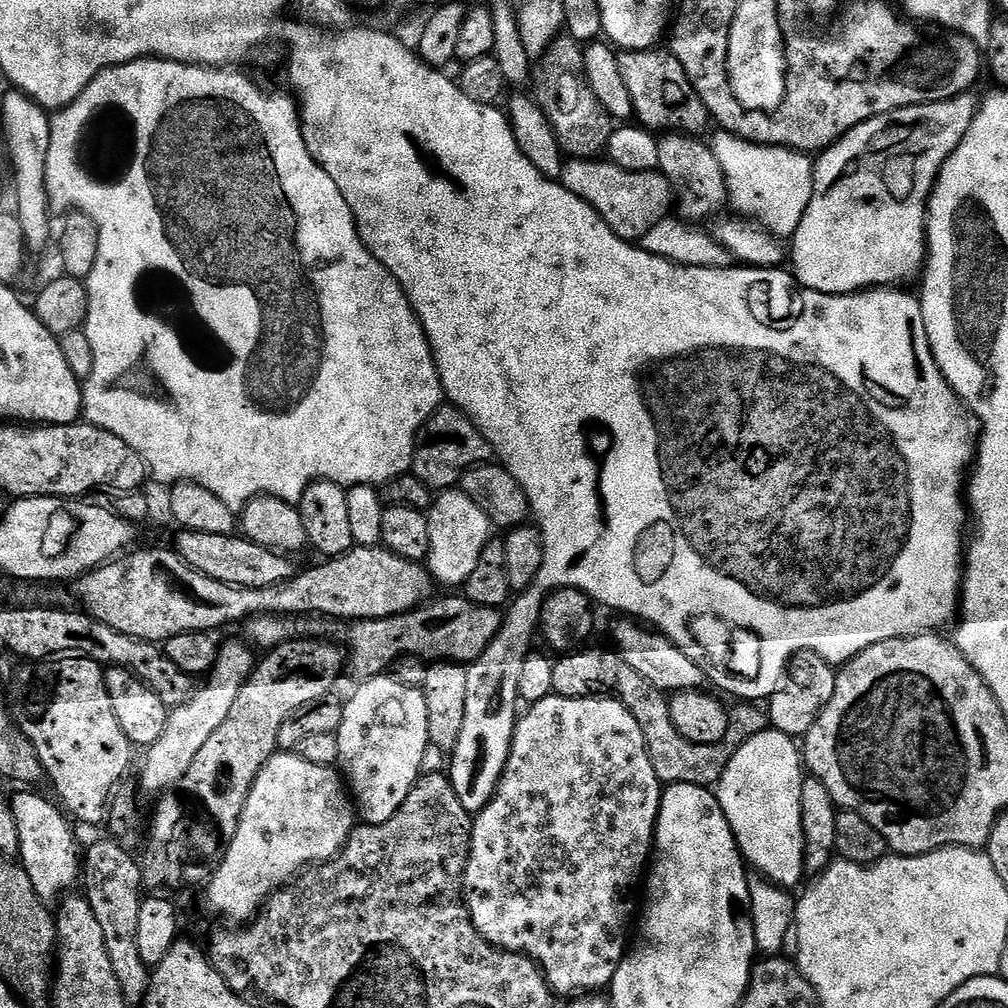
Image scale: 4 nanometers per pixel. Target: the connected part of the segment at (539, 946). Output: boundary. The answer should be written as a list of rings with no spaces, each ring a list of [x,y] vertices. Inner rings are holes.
[[[553,694],[546,698],[542,698],[542,702],[531,705],[527,711],[528,713],[526,713],[525,716],[523,713],[516,721],[510,758],[506,762],[502,778],[496,783],[496,793],[492,795],[491,802],[489,802],[481,812],[475,813],[472,822],[472,841],[470,842],[470,850],[468,851],[468,859],[464,865],[464,903],[467,904],[468,912],[472,915],[474,926],[478,932],[482,934],[482,938],[486,938],[486,942],[490,942],[496,948],[502,948],[506,952],[519,952],[529,956],[529,958],[539,966],[540,971],[544,974],[544,979],[548,981],[548,985],[552,987],[553,992],[557,994],[565,994],[564,992],[572,992],[571,994],[592,994],[597,990],[607,989],[609,985],[611,985],[614,974],[620,965],[620,961],[624,959],[626,949],[629,947],[630,928],[628,932],[628,919],[632,916],[632,904],[630,901],[624,900],[624,895],[635,886],[636,879],[638,879],[640,875],[640,879],[645,875],[646,865],[649,863],[650,853],[653,851],[656,838],[656,819],[658,818],[658,810],[660,809],[662,785],[658,778],[658,774],[654,774],[654,766],[650,762],[650,754],[646,750],[646,742],[642,738],[642,726],[638,726],[638,718],[634,718],[634,714],[630,714],[630,710],[626,710],[626,706],[622,706],[622,702],[611,700],[605,696],[562,698],[561,696]]]

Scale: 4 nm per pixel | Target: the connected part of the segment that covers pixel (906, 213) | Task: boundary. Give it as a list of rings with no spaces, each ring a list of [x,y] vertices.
[[[964,92],[942,102],[915,104],[878,114],[850,130],[814,160],[814,178],[810,202],[798,230],[790,238],[790,265],[803,287],[846,296],[854,292],[889,286],[904,286],[907,280],[921,275],[928,251],[928,197],[936,185],[940,168],[958,150],[974,114],[978,100],[972,92]]]

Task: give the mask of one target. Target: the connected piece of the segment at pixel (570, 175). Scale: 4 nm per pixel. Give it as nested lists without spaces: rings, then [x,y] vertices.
[[[569,159],[560,181],[576,197],[594,206],[606,224],[628,243],[643,241],[651,227],[664,220],[672,208],[672,188],[658,170],[626,171],[609,160]]]

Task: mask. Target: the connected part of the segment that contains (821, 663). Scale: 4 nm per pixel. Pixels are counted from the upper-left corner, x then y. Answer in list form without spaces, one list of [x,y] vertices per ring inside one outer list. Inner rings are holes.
[[[799,652],[792,656],[792,660],[784,667],[784,676],[778,686],[772,691],[766,701],[769,725],[775,731],[793,738],[807,736],[810,726],[822,714],[826,702],[834,695],[837,669],[826,663],[818,654],[813,652]]]

